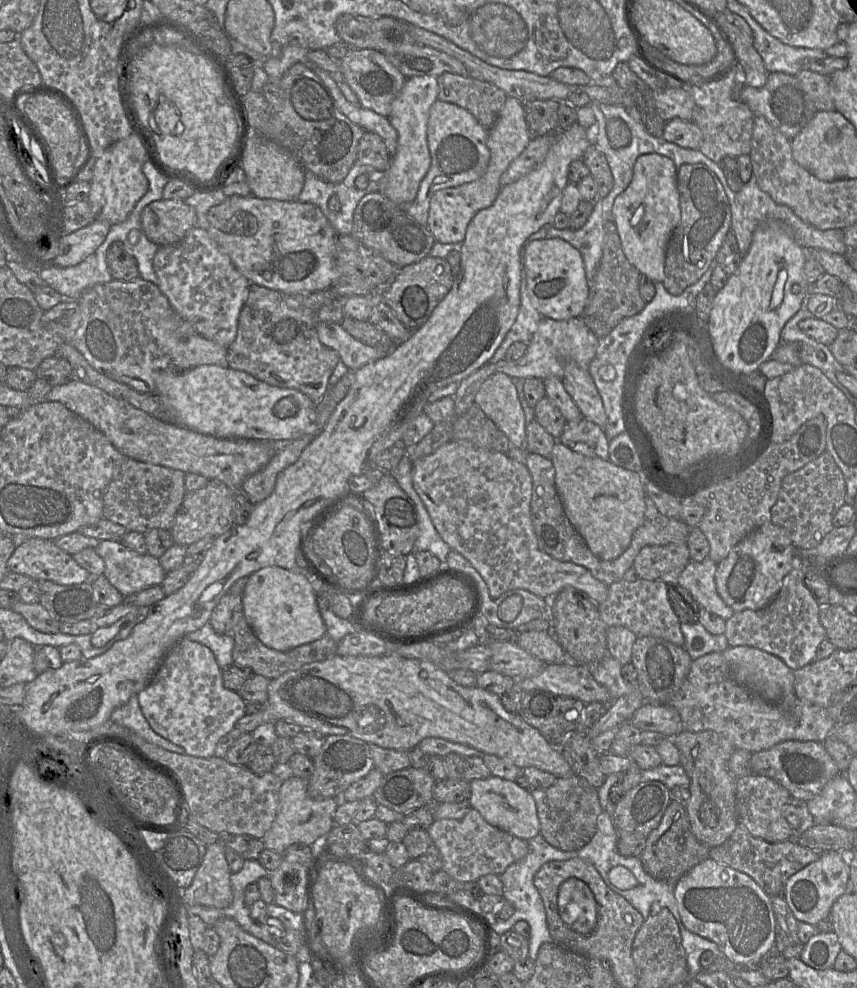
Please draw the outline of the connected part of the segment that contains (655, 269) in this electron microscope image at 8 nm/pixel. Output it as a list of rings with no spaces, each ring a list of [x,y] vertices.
[[[657,153],[639,156],[631,183],[616,197],[612,208],[628,261],[654,283],[665,280],[666,249],[681,219],[677,171],[674,162],[666,156]]]

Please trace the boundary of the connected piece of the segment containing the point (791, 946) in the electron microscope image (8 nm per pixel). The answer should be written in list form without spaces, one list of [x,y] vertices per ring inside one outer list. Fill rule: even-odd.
[[[783,895],[769,896],[771,896],[776,919],[775,951],[786,959],[799,958],[804,944],[798,937],[798,920],[795,918]]]

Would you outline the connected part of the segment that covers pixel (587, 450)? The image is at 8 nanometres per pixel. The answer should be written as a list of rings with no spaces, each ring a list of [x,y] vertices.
[[[584,417],[578,422],[567,422],[558,441],[584,456],[609,459],[604,428]]]

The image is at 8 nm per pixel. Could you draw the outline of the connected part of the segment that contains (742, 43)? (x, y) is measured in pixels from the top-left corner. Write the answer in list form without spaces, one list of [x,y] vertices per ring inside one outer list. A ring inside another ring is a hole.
[[[724,12],[717,13],[720,30],[732,45],[740,62],[740,68],[745,73],[745,85],[755,88],[763,87],[770,72],[759,53],[754,47],[750,37],[745,36],[741,30],[728,21]]]

